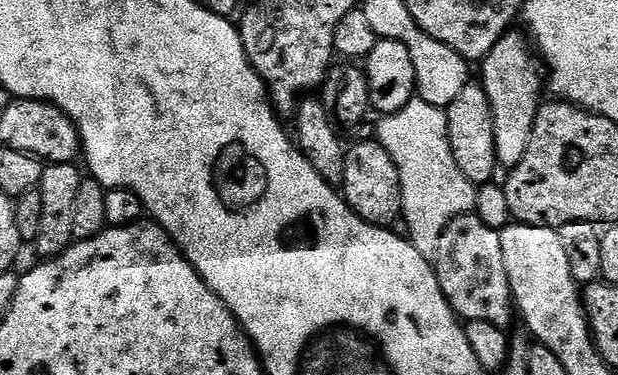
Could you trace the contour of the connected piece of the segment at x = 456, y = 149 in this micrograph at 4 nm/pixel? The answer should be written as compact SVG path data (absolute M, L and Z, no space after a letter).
M476 80L466 82L464 88L459 91L459 96L449 102L445 115L447 136L451 152L455 156L455 164L459 164L459 172L463 172L463 176L467 176L467 180L478 188L492 183L493 173L499 170L499 163L495 148L493 109L484 85Z

